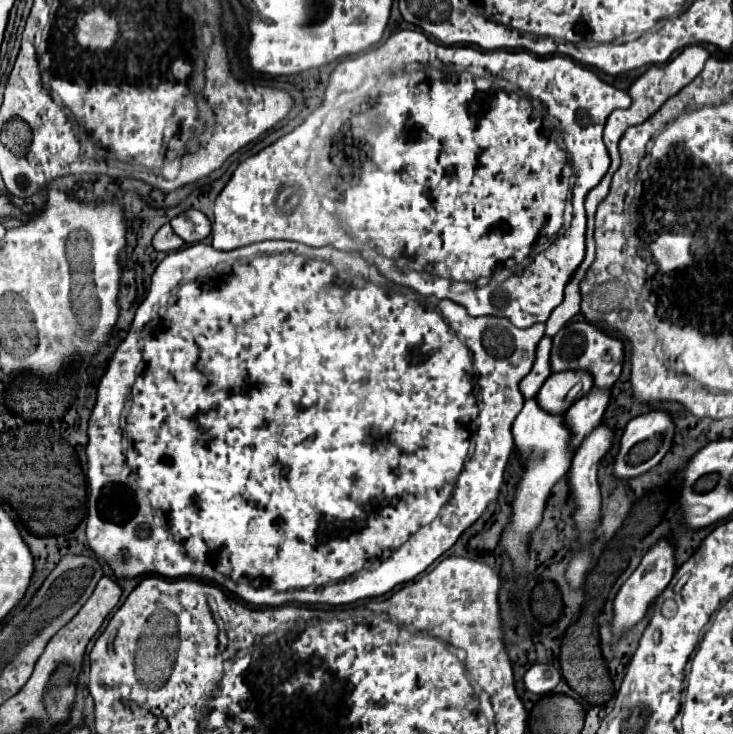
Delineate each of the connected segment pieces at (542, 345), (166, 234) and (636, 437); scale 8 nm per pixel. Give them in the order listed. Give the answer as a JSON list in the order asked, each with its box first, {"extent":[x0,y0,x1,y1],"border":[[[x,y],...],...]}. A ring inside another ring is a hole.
[{"extent":[519,337,551,399],"border":[[[543,337],[537,345],[537,351],[535,351],[535,365],[531,367],[527,377],[523,377],[523,381],[519,383],[519,391],[523,393],[525,399],[535,397],[537,391],[541,389],[541,385],[545,383],[545,379],[551,375],[551,371],[549,371],[549,351],[551,351],[551,339]]]},{"extent":[153,223,185,253],"border":[[[165,223],[165,225],[155,233],[155,237],[153,237],[153,247],[155,247],[155,251],[169,253],[169,251],[181,249],[183,245],[185,245],[183,239],[173,233],[173,229],[171,229],[169,223]]]},{"extent":[613,411,673,479],"border":[[[653,411],[631,419],[619,441],[619,451],[613,463],[613,475],[619,479],[629,479],[649,471],[669,451],[671,437],[673,437],[673,421],[667,413]],[[653,437],[659,437],[655,453],[653,455],[641,453],[641,445]]]}]

